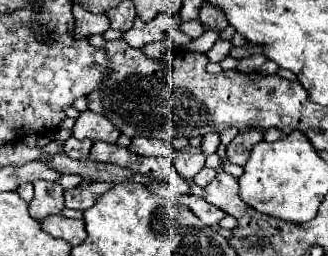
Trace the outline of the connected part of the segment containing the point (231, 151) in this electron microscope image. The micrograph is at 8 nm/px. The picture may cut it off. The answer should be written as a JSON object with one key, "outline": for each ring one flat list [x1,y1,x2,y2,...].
{"outline":[[247,129,243,133,239,133,227,147,227,161,235,163,235,165,245,165,251,149,255,143,259,143,263,139,263,131,261,129]]}

